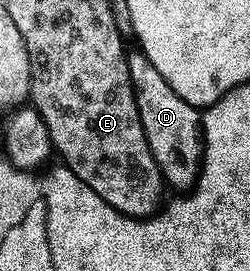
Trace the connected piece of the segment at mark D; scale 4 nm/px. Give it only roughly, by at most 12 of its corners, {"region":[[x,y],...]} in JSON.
{"region":[[141,49],[126,56],[148,149],[167,188],[202,172],[204,128]]}

